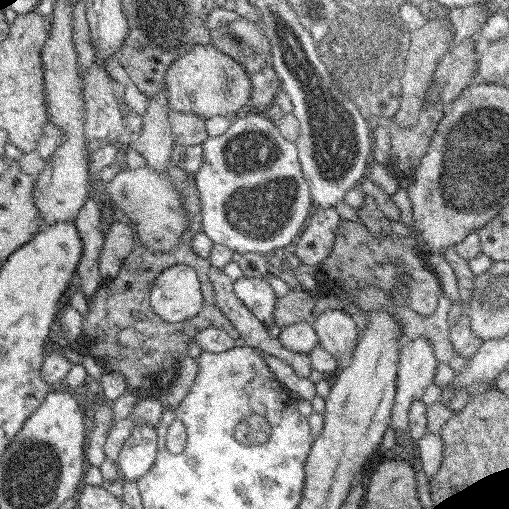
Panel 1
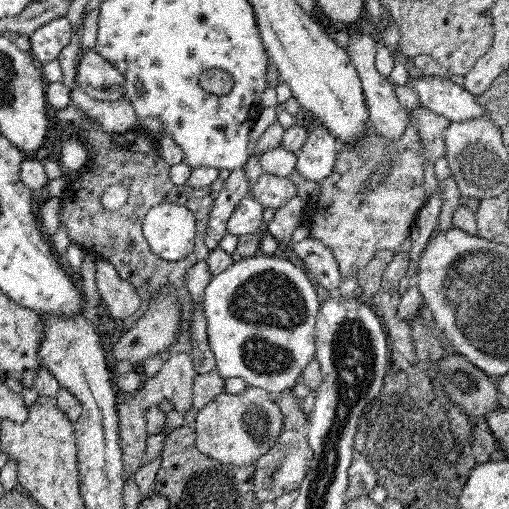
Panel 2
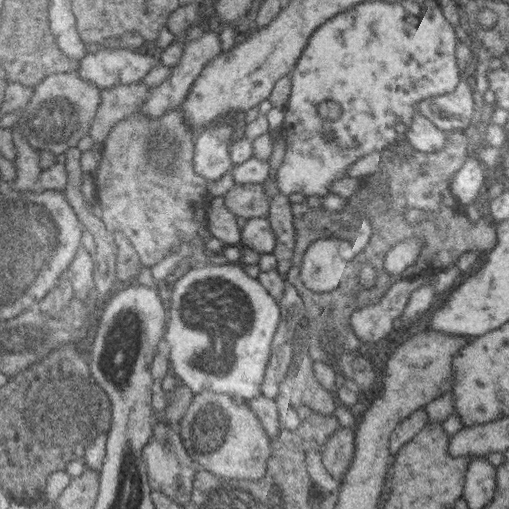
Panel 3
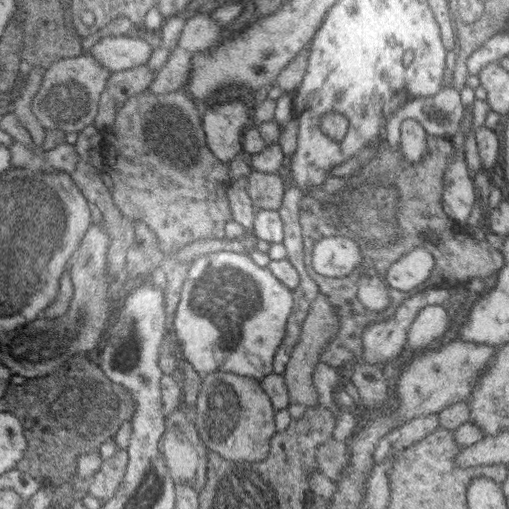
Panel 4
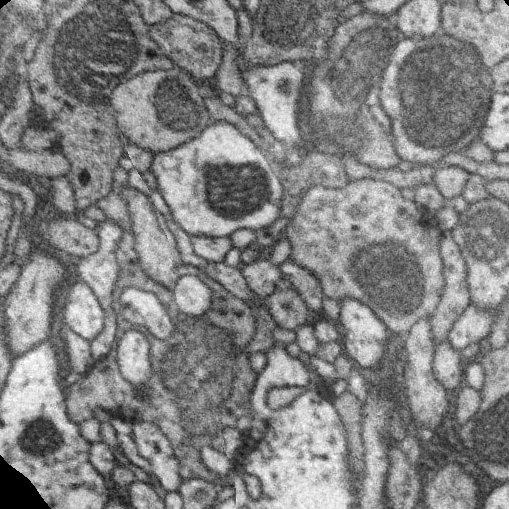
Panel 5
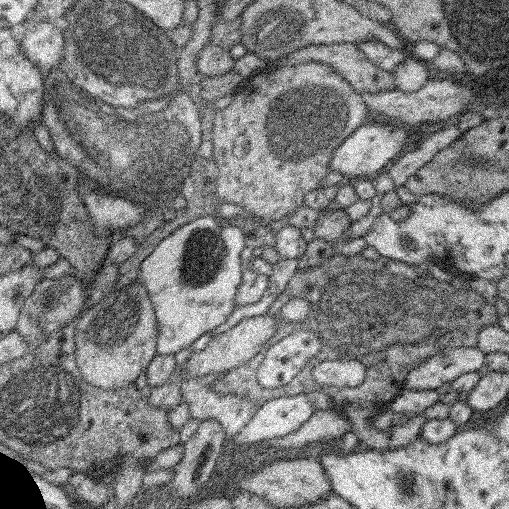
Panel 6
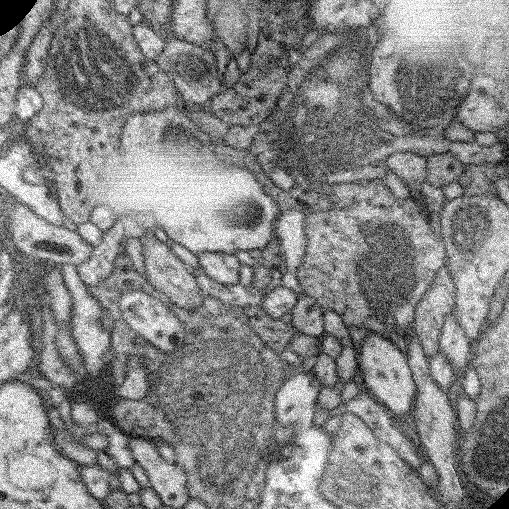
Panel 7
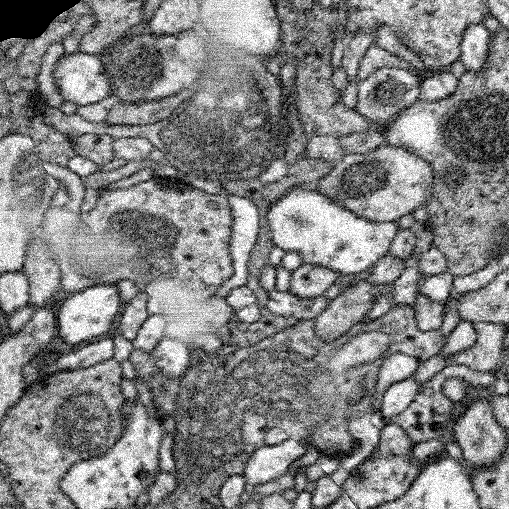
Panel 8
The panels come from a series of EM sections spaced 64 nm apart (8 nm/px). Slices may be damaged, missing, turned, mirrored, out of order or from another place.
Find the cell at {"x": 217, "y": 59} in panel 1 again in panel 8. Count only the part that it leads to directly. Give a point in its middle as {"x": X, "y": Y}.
{"x": 384, "y": 185}

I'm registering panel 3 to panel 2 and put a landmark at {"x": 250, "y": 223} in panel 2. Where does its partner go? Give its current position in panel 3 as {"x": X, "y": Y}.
{"x": 253, "y": 237}

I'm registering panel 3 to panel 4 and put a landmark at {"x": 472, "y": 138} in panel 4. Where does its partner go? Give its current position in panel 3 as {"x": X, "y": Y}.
{"x": 484, "y": 131}

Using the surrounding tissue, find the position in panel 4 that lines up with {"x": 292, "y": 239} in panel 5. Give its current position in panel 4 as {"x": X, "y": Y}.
{"x": 225, "y": 227}

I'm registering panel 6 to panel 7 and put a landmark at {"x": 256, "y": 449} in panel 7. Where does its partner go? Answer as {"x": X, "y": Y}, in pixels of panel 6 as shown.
{"x": 440, "y": 275}

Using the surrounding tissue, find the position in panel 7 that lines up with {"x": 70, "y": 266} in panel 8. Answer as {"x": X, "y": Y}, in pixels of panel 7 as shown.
{"x": 406, "y": 307}

